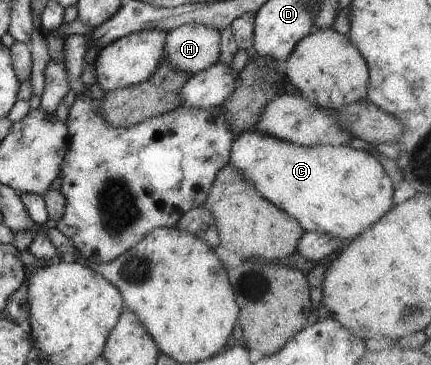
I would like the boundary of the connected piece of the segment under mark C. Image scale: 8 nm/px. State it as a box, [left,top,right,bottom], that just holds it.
[229,128,394,254]

